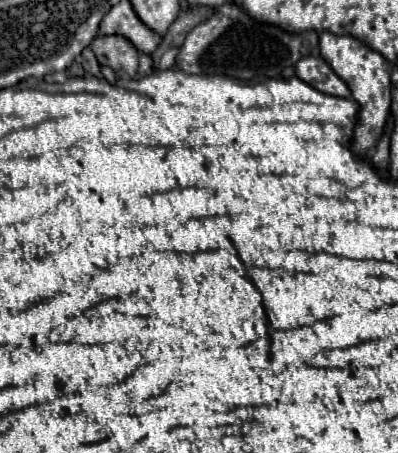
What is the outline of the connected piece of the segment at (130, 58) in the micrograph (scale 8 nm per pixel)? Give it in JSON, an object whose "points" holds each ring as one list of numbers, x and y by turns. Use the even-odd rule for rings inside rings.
{"points":[[96,36,90,44,102,66,110,66,112,70,124,70,128,76,136,76,138,70,138,50,124,36]]}

